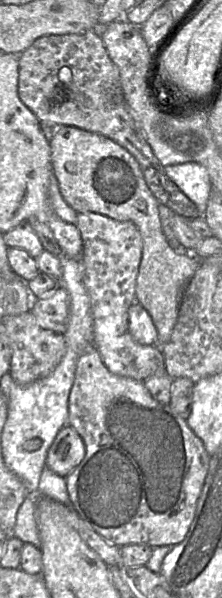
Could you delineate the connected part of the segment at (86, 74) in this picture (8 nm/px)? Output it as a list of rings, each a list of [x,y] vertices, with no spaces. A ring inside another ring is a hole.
[[[93,30],[37,39],[18,55],[18,94],[40,122],[75,126],[103,135],[125,148],[137,161],[156,200],[187,219],[203,216],[168,178],[126,103],[118,67]]]

